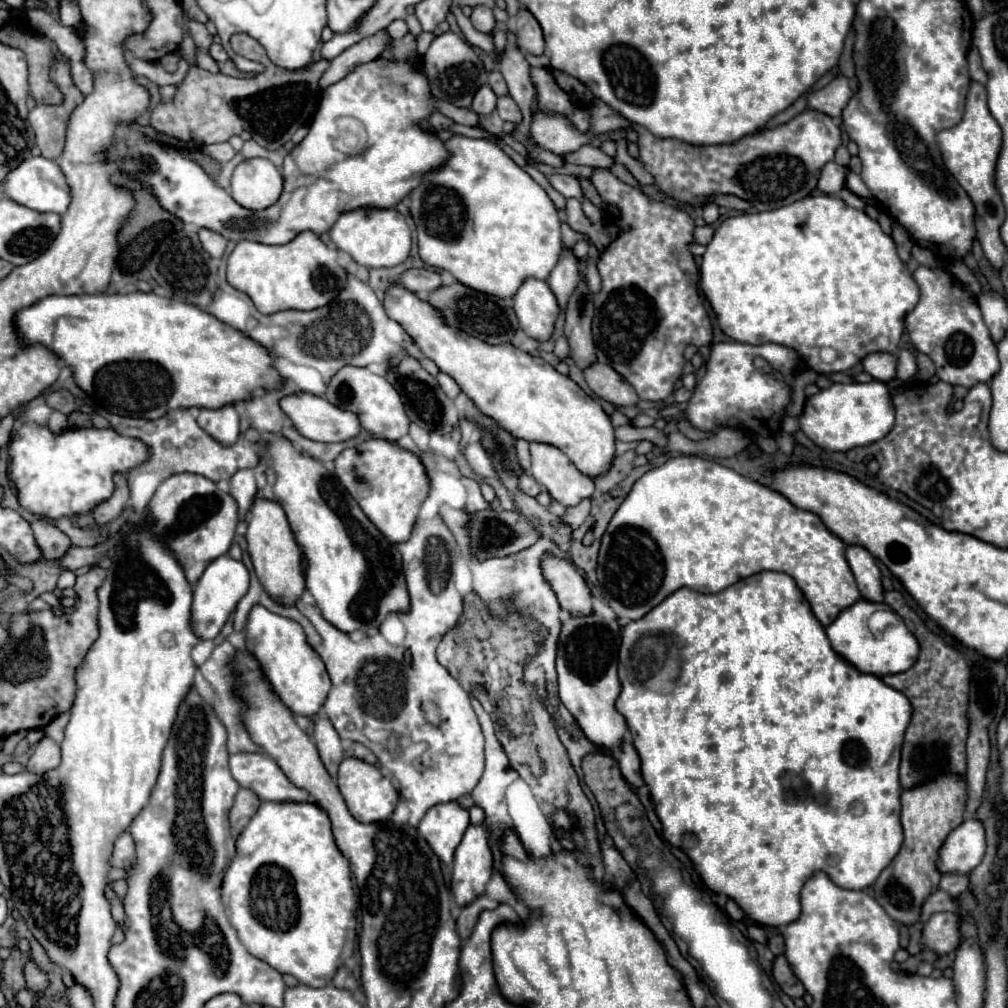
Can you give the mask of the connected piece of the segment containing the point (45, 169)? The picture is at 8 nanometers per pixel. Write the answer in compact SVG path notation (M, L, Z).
M28 157L18 165L18 169L12 169L6 175L6 181L2 185L6 197L10 197L18 205L26 205L28 209L40 211L40 213L58 213L62 215L70 205L70 189L66 185L66 179L60 171L60 167L44 157Z

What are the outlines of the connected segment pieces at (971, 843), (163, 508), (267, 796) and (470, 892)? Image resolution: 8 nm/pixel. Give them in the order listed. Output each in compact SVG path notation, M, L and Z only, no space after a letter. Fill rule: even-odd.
M966 819L956 827L942 849L938 851L938 871L940 873L970 873L984 857L984 827L976 819Z
M178 473L166 479L150 499L148 513L156 519L156 535L176 553L190 583L196 583L206 565L230 549L238 523L234 497L224 493L214 481L194 473Z
M266 753L230 755L230 773L240 787L256 793L260 801L308 801L308 793L294 787L278 769L278 763Z
M486 823L470 825L454 855L452 893L458 905L468 905L484 893L492 875L494 855L490 849L490 829Z

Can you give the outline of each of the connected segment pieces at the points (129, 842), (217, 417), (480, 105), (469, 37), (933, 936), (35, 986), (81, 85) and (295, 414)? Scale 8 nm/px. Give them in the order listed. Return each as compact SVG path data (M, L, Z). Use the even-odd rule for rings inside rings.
M124 831L116 843L114 843L114 851L112 851L112 857L110 857L110 865L114 867L122 867L122 869L128 869L134 861L134 839L130 837L128 831Z
M224 405L220 409L200 409L198 425L224 445L232 445L240 435L240 415L234 405Z
M484 85L482 89L478 89L478 93L474 95L474 101L472 101L472 111L478 113L478 115L490 115L494 109L496 109L496 93Z
M452 9L452 11L454 11L454 15L456 15L456 19L458 19L458 25L460 25L460 29L462 29L462 33L464 33L466 41L468 41L470 45L474 45L474 47L480 47L480 49L482 49L484 53L488 53L492 59L494 59L494 57L498 57L498 53L494 51L492 35L486 35L486 33L476 31L476 29L470 25L470 19L468 19L468 17L464 17L460 9Z
M936 913L928 919L922 931L924 947L936 953L936 959L952 953L960 943L956 913Z
M34 959L26 961L26 965L24 965L24 979L26 979L28 989L32 989L36 993L44 993L48 989L48 985L50 985L48 973Z
M84 61L72 63L72 79L74 79L74 85L84 95L90 95L94 91L94 73L90 73L90 69L86 67Z
M310 393L284 395L280 399L280 409L292 421L294 429L312 441L348 441L360 433L358 417L350 411L342 411L342 409L330 405L324 397L316 397Z

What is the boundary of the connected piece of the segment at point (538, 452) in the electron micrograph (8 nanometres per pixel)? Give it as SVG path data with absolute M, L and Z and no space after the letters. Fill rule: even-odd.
M530 443L532 477L548 489L552 499L572 507L582 499L592 497L594 479L580 473L574 463L554 445Z

